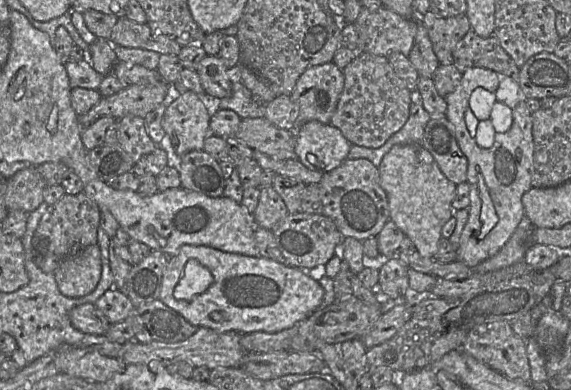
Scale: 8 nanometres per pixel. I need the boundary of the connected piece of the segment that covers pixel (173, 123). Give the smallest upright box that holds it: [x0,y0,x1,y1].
[162,91,211,157]

